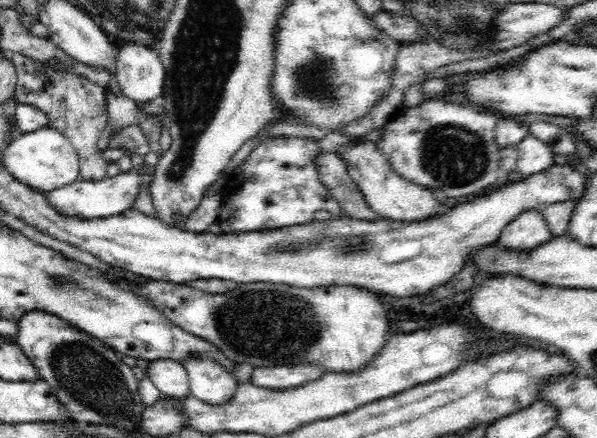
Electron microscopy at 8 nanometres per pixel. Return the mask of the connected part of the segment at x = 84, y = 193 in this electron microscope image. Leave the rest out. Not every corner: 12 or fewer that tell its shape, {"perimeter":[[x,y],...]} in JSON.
{"perimeter":[[155,166],[47,192],[62,215],[108,217],[134,208]]}

